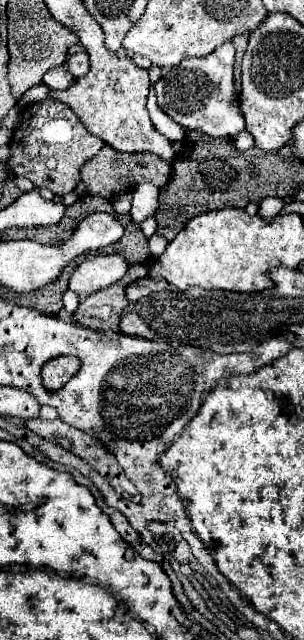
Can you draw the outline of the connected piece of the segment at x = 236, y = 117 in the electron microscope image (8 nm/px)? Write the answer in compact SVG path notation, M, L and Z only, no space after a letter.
M226 41L206 57L184 59L154 85L160 109L184 129L200 129L210 137L234 137L244 131L244 117L236 101L234 53L232 41Z

